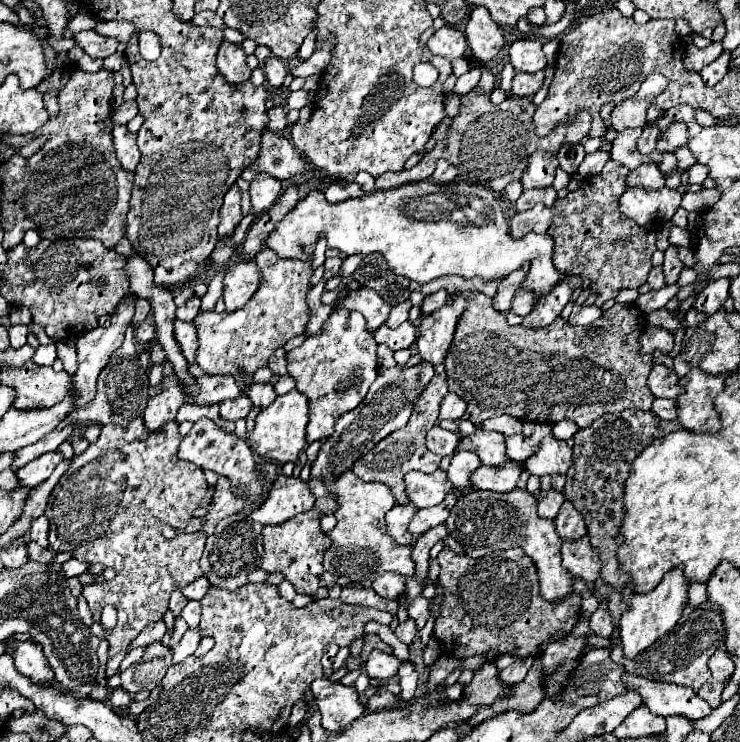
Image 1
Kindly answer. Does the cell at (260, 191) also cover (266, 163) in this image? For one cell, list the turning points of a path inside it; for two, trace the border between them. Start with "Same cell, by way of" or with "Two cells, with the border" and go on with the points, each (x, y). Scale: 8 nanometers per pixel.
Two cells, with the border (250, 182), (259, 173), (268, 173), (275, 177), (275, 179), (279, 179), (285, 187)

